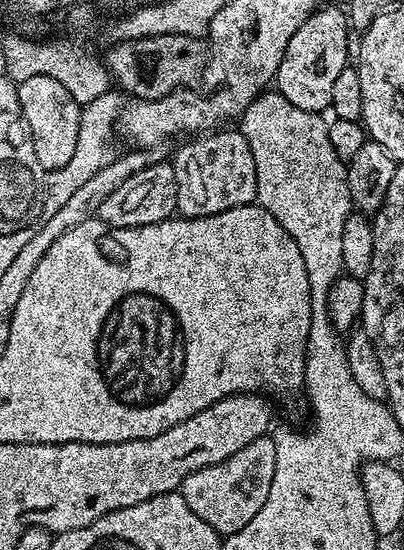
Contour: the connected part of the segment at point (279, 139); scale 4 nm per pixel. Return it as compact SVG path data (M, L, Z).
M267 89L257 95L240 116L240 130L252 149L252 161L256 161L256 185L258 186L257 202L265 211L272 213L280 225L296 241L300 257L304 257L304 269L308 269L310 286L310 304L312 320L326 319L326 295L334 282L343 274L341 245L344 223L352 213L348 181L346 180L347 164L336 155L328 139L327 120L321 114L296 109L292 101L284 101L277 89Z

